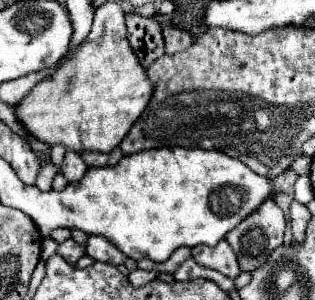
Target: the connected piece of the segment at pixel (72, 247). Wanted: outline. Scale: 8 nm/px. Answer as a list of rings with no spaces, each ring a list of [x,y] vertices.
[[[70,238],[70,240],[66,240],[64,244],[58,246],[58,254],[60,254],[68,264],[74,266],[74,264],[78,262],[78,258],[84,256],[84,246],[78,246],[78,244]]]

